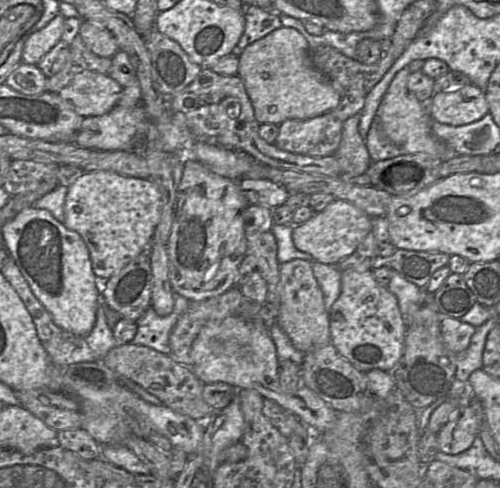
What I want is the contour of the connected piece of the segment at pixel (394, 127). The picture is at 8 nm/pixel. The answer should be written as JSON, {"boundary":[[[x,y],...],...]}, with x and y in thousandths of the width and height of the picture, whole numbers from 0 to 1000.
{"boundary":[[[806,139],[784,162],[762,211],[752,240],[760,248],[770,279],[802,305],[802,316],[854,314],[884,330],[894,330],[916,318],[882,289],[864,268],[864,244],[856,225],[856,211],[844,211],[816,182],[814,168],[820,154],[814,139]]]}

